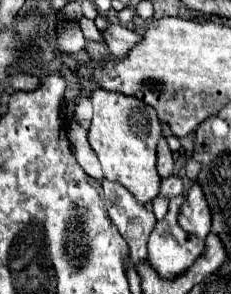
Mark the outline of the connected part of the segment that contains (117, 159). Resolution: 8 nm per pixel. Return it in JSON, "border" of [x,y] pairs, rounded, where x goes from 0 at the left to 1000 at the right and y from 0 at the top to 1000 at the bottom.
{"border":[[[446,299],[394,313],[394,347],[403,408],[385,435],[385,490],[446,565],[446,599],[463,612],[532,626],[610,694],[654,687],[688,660],[697,626],[697,605],[671,571],[671,497],[697,469],[697,415],[671,374],[645,361],[636,388],[636,361],[610,340]]]}

